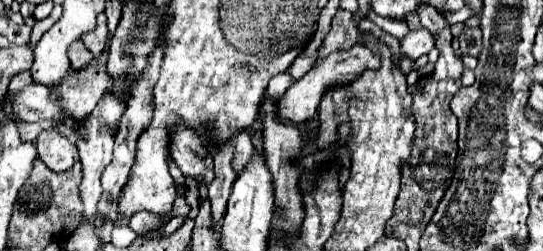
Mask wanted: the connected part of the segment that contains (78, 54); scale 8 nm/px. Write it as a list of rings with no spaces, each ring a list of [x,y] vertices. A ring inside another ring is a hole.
[[[82,41],[72,43],[72,49],[70,49],[68,57],[70,57],[70,65],[72,65],[72,69],[82,69],[84,65],[92,63],[92,59],[94,59],[94,55],[86,49],[86,45],[84,45]]]

